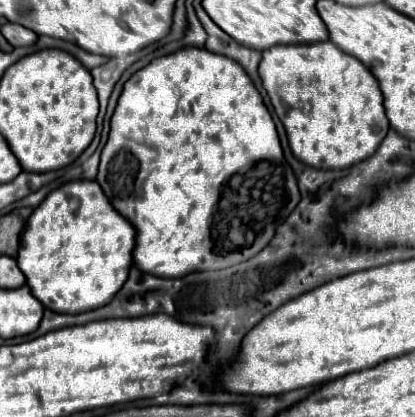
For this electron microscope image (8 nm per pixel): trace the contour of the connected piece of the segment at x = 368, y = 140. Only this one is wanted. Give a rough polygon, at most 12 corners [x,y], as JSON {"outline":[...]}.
{"outline":[[331,41],[263,51],[293,155],[343,169],[389,131],[367,67]]}

